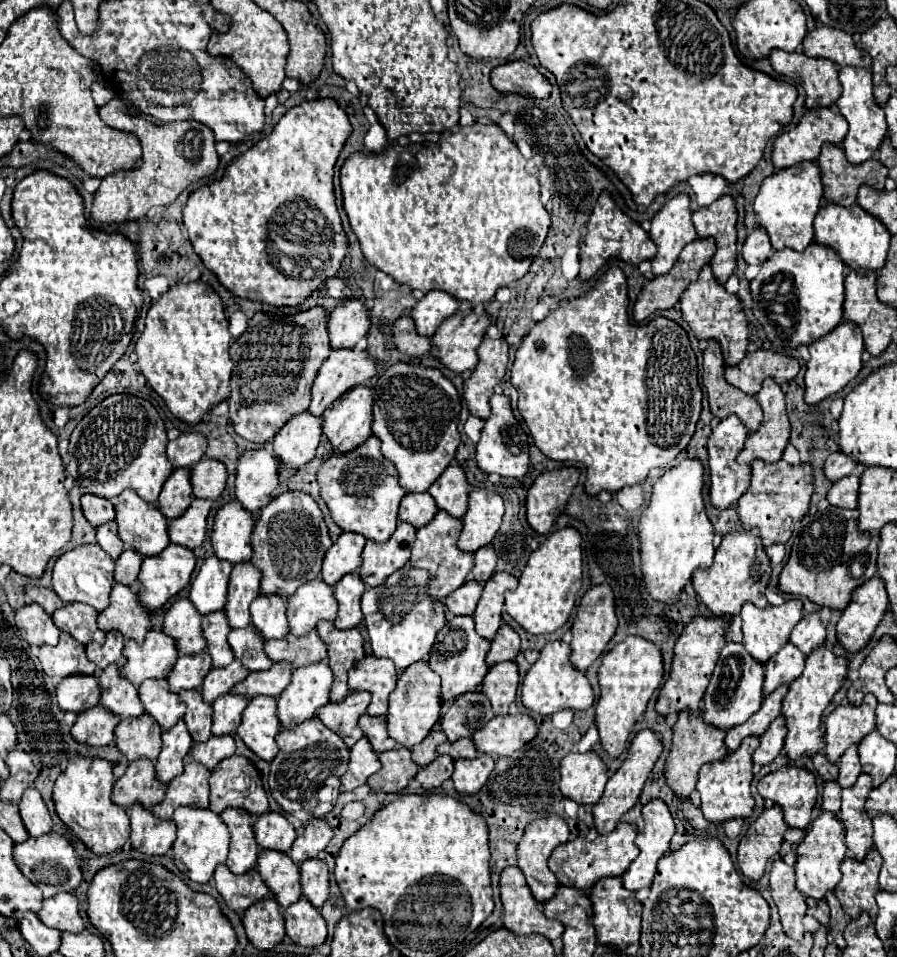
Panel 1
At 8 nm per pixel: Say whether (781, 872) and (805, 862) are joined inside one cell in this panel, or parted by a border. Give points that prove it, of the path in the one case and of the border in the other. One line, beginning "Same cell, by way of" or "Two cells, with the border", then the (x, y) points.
Two cells, with the border (793, 866), (795, 870), (796, 888), (798, 888), (798, 890), (803, 895), (805, 895), (805, 897)

